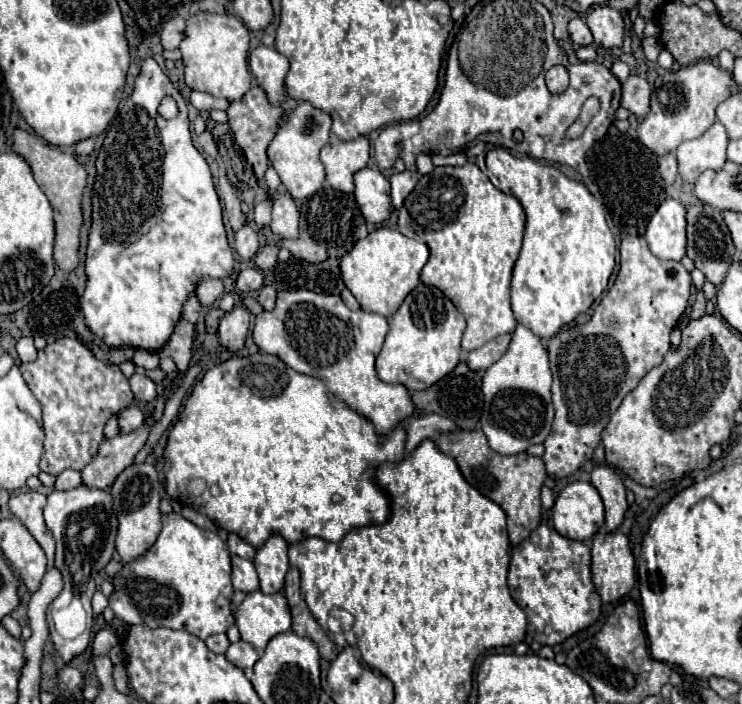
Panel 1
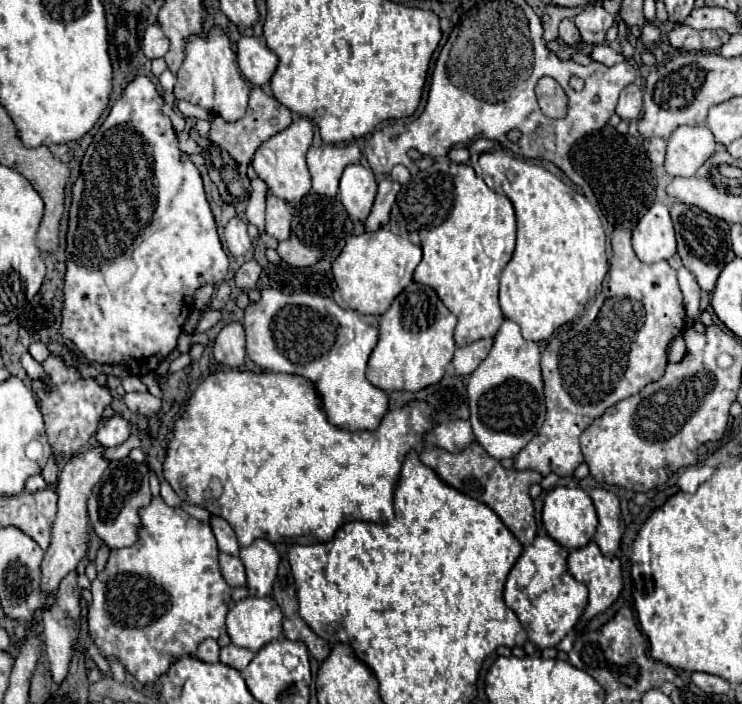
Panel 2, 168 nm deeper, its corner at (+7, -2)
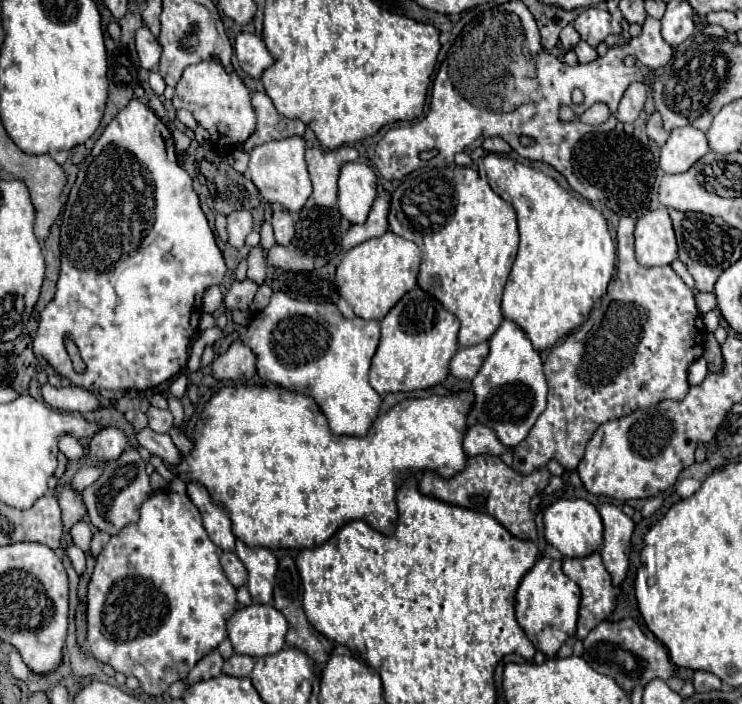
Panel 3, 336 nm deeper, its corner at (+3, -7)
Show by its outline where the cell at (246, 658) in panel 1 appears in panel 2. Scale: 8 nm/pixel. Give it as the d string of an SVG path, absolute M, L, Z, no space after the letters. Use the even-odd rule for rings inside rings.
M229 644L229 646L221 648L221 662L235 668L235 670L247 668L251 658L253 658L253 652L247 650L247 648L239 648L235 644Z

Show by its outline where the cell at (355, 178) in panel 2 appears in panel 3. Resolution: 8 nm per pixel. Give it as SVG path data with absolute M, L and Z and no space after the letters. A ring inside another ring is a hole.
M353 161L341 167L339 211L349 223L365 223L377 197L377 175L365 163Z

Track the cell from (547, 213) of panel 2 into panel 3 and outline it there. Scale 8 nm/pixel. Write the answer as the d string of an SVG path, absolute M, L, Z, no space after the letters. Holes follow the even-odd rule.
M487 153L483 157L483 165L491 189L515 207L521 235L519 253L503 293L503 317L515 321L527 333L537 351L549 349L567 333L577 329L589 317L595 301L605 295L615 271L615 242L609 235L607 223L599 209L595 209L587 201L579 201L577 197L569 195L569 191L565 191L555 179L551 179L543 171L497 153Z

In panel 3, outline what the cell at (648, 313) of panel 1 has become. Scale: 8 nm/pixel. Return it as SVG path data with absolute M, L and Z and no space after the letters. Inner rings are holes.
M621 217L617 229L617 277L613 287L609 287L601 307L595 309L577 331L551 347L543 363L549 385L547 409L539 415L527 439L513 451L513 469L521 475L547 467L551 459L557 459L565 471L575 471L587 441L599 425L629 415L639 407L651 407L651 403L657 403L659 399L681 399L687 393L687 367L703 353L705 325L695 305L693 291L669 265L641 267L635 261L633 229L635 221L631 217Z

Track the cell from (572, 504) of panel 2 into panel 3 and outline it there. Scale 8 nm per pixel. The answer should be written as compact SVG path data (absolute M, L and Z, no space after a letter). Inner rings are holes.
M555 499L543 511L545 539L565 557L583 557L599 551L603 543L603 523L595 505L585 499Z

